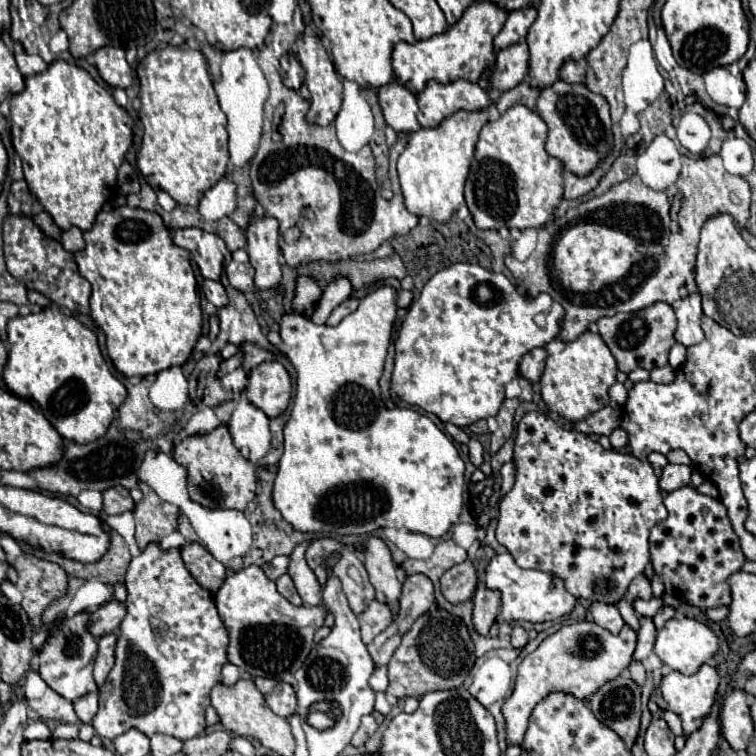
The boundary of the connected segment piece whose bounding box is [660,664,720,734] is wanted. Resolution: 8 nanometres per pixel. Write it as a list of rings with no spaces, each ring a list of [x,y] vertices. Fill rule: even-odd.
[[[702,664],[700,670],[692,676],[670,672],[662,678],[662,698],[666,700],[668,710],[678,714],[684,722],[686,734],[696,730],[702,718],[710,712],[716,700],[718,684],[720,676],[710,664]]]

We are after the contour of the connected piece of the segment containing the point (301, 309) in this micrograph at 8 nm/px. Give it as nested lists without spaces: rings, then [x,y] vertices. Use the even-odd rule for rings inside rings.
[[[298,276],[296,278],[296,290],[292,298],[292,308],[298,314],[304,314],[310,306],[316,304],[316,300],[322,296],[322,286],[312,276]]]

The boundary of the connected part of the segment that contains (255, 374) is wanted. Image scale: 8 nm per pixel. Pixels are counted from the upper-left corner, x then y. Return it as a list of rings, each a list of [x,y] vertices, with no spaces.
[[[262,362],[248,372],[246,398],[268,418],[276,418],[288,408],[292,384],[280,362]]]

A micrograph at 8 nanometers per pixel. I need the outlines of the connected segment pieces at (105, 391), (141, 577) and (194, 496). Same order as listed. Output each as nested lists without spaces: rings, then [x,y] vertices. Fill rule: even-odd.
[[[58,310],[16,316],[8,322],[10,358],[4,366],[4,384],[10,392],[40,406],[46,420],[64,440],[90,444],[108,430],[114,412],[126,400],[126,388],[108,370],[96,334],[80,320]]]
[[[150,542],[142,554],[134,556],[124,576],[128,598],[128,614],[120,624],[116,644],[116,664],[108,682],[100,686],[100,708],[94,716],[94,730],[100,738],[114,740],[128,728],[138,728],[146,736],[156,732],[188,740],[206,730],[206,708],[210,706],[210,690],[220,682],[220,670],[228,662],[226,646],[228,636],[224,624],[212,604],[212,594],[200,586],[186,570],[180,550],[162,550],[158,542]]]
[[[220,424],[206,434],[184,436],[174,446],[174,460],[188,472],[190,500],[208,510],[232,508],[244,512],[256,496],[256,466],[234,446],[226,424]]]

